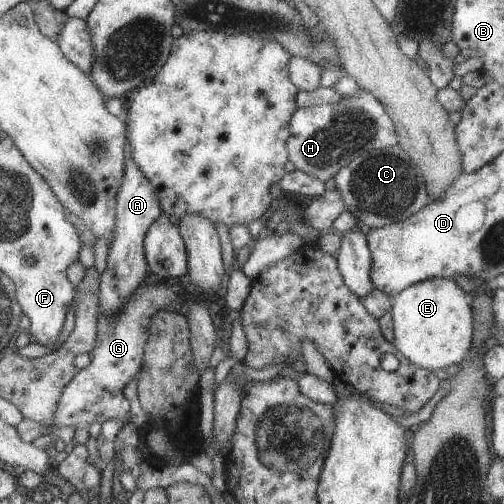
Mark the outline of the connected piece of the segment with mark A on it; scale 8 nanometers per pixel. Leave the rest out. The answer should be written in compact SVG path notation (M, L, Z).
M127 138L124 176L117 194L115 239L109 248L107 269L101 274L99 286L100 315L116 312L130 300L134 291L143 282L149 281L146 278L149 274L149 264L145 257L145 236L150 225L162 214L164 210L160 206L156 187L139 170Z

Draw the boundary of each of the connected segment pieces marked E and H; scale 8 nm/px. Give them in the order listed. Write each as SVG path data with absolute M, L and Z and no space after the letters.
M437 278L414 283L393 298L394 342L400 354L431 371L459 363L473 341L474 311L469 294L454 279Z
M360 89L332 104L298 107L291 118L287 153L296 169L326 182L348 166L353 158L398 144L397 130L385 106L369 90Z

